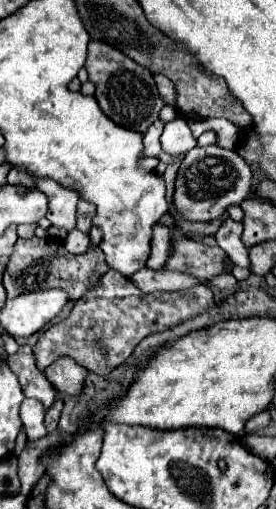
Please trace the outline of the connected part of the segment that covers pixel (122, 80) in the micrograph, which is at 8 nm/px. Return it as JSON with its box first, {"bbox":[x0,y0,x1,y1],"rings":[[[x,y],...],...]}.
{"bbox":[85,41,165,133],"rings":[[[91,41],[85,69],[89,73],[89,81],[97,87],[95,99],[101,111],[109,119],[113,119],[117,125],[127,127],[131,131],[145,133],[147,127],[159,119],[159,111],[165,103],[157,93],[153,75],[145,67],[125,57],[125,53],[121,53],[119,49],[113,49],[111,45],[105,45],[103,41]]]}

